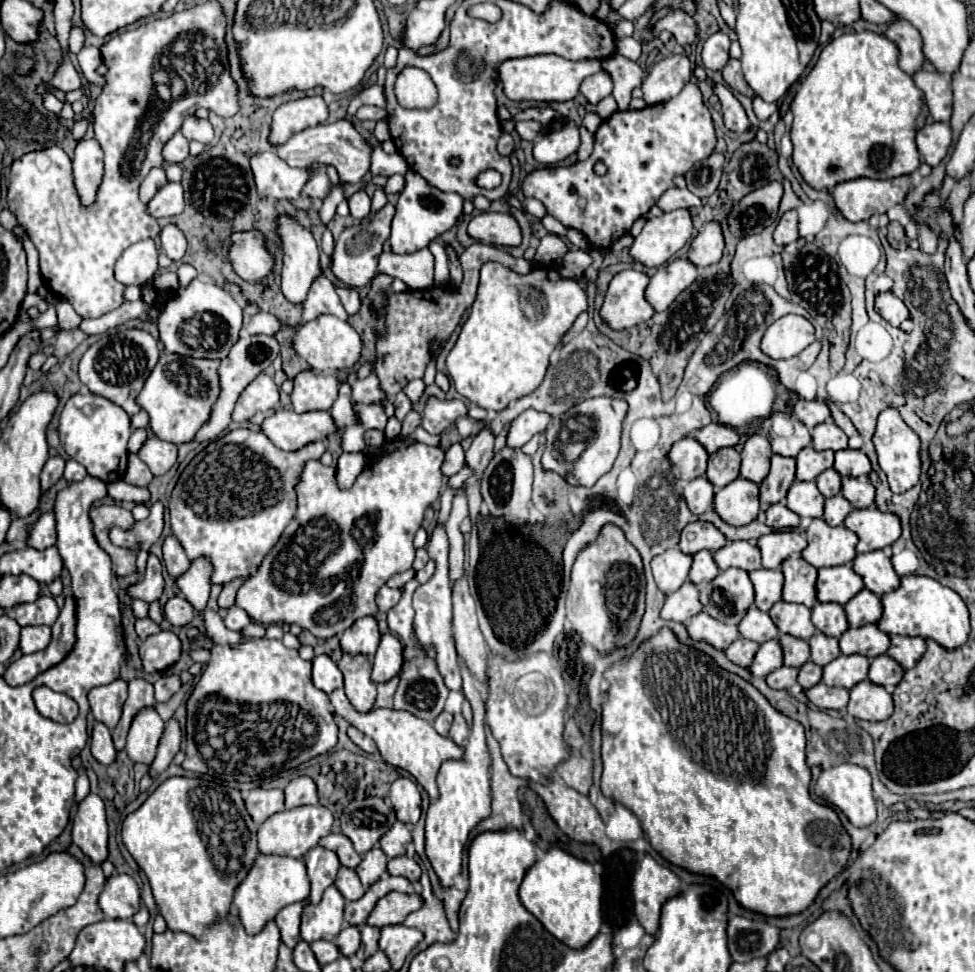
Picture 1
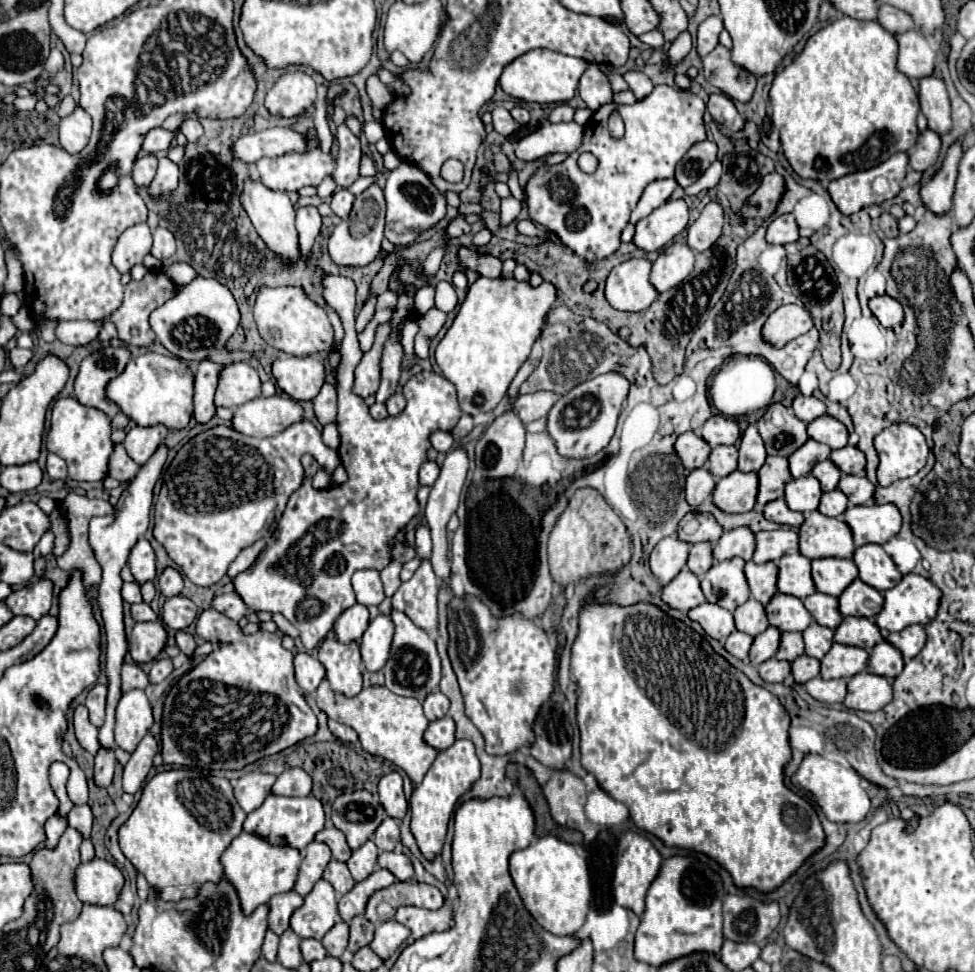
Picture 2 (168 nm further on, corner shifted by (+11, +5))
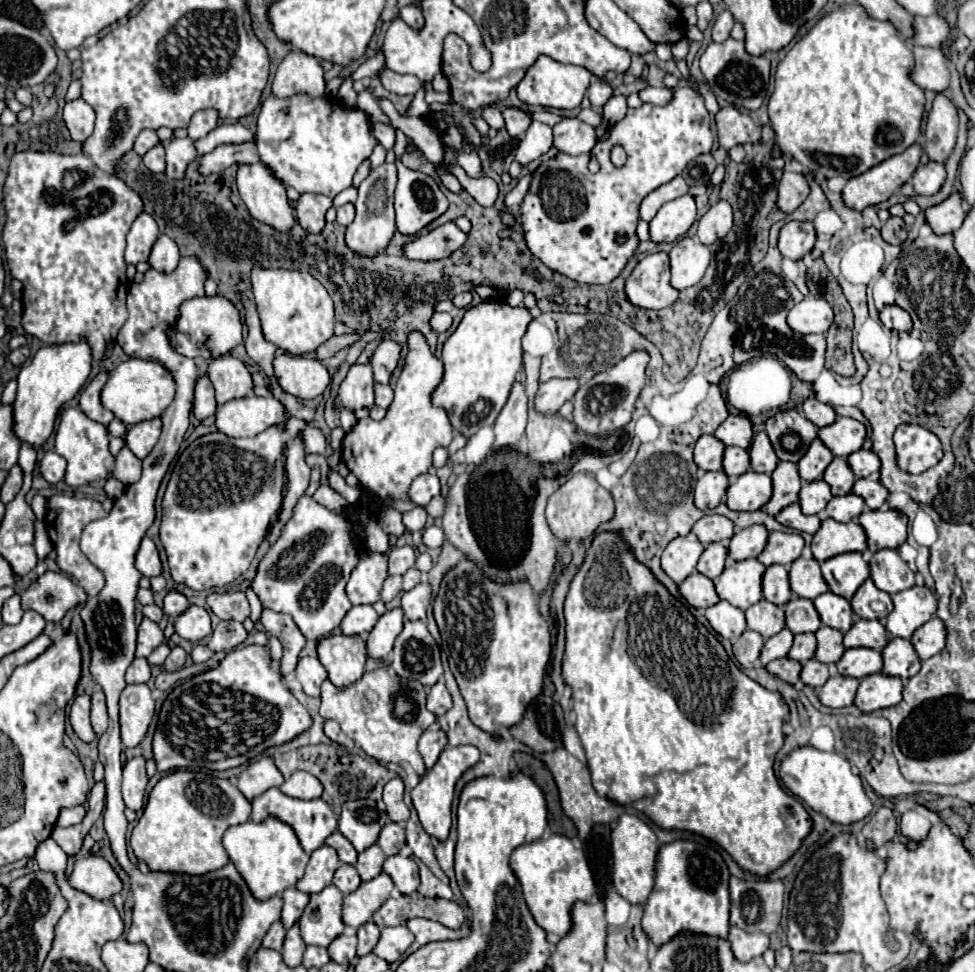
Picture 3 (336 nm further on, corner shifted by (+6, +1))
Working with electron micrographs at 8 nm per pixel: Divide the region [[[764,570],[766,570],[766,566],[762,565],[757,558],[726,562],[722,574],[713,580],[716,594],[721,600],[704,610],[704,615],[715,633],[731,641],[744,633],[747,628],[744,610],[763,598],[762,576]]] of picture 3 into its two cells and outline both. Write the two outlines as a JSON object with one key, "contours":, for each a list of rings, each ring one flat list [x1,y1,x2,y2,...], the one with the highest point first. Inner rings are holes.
{"contours":[[[757,558,727,561,725,569,713,580,716,594,738,609,748,609,762,600,762,576,766,566]],[[720,600,716,605,705,609,704,615,713,631,724,639,733,641,747,628,744,611,728,601]]]}

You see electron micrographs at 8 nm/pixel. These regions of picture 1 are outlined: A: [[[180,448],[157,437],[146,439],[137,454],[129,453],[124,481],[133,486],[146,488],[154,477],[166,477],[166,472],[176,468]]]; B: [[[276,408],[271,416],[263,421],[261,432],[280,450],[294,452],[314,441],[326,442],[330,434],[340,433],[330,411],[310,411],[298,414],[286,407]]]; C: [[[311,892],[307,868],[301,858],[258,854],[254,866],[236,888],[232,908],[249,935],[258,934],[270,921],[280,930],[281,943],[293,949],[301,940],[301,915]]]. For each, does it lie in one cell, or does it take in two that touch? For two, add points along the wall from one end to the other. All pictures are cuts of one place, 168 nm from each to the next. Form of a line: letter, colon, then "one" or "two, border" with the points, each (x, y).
A: two, border (137, 454), (139, 459), (155, 476)
B: one
C: two, border (305, 902), (290, 902), (275, 916), (275, 920)

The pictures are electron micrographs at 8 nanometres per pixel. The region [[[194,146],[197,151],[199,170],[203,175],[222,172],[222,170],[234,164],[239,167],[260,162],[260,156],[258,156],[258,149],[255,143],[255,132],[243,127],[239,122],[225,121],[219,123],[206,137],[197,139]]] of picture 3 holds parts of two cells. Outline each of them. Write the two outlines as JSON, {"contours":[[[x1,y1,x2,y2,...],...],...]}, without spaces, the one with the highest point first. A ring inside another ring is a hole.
{"contours":[[[225,121,219,123,203,139,197,139,194,146,197,156,201,156,214,151,220,145,240,144,250,140,255,140,253,130,243,127,239,122]],[[250,140,240,144,220,145,207,155,197,156,197,162,200,173,211,175,222,172,234,164,239,167,259,163,260,156,255,140]]]}

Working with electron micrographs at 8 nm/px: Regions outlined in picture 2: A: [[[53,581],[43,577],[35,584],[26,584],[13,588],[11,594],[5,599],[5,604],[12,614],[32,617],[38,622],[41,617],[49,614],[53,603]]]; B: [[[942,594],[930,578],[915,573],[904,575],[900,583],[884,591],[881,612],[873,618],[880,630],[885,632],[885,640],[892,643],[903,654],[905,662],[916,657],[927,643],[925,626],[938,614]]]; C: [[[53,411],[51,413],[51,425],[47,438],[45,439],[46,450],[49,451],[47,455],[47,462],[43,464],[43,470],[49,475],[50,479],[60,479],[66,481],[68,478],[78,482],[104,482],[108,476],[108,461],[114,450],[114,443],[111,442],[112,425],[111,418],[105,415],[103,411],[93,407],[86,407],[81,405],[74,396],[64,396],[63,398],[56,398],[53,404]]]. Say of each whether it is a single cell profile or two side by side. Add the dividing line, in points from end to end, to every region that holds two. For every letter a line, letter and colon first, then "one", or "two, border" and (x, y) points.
A: one
B: two, border (924, 626), (915, 623), (901, 630), (886, 633)
C: two, border (49, 452), (54, 452), (66, 464), (68, 477)

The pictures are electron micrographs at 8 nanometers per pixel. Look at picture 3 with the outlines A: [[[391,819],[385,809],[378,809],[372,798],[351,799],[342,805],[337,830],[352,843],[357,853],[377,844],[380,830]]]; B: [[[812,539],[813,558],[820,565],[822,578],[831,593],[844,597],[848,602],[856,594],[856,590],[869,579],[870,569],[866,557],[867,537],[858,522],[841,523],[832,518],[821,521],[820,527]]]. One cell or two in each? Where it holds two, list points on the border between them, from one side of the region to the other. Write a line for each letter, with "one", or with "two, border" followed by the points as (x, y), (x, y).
A: one
B: two, border (865, 555), (858, 551), (850, 551), (835, 554), (818, 563)

